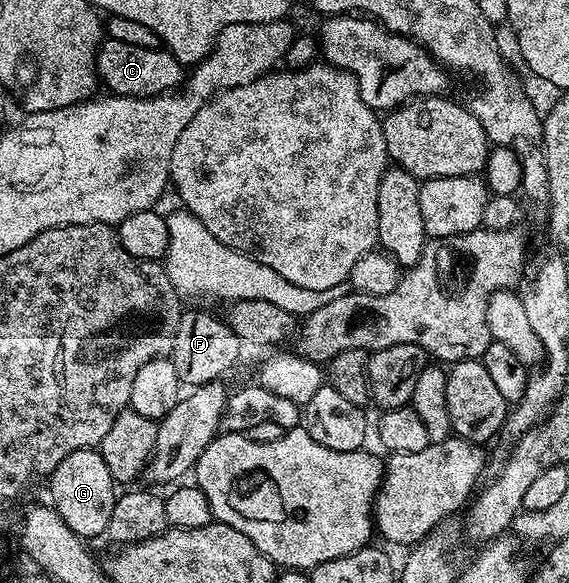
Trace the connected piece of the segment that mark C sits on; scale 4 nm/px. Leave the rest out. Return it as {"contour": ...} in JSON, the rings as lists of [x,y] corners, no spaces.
{"contour":[[[107,38],[95,55],[95,75],[104,89],[116,96],[164,96],[184,83],[185,68],[173,53],[162,47],[132,46]]]}

